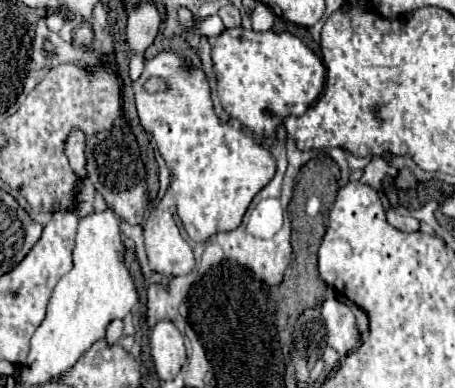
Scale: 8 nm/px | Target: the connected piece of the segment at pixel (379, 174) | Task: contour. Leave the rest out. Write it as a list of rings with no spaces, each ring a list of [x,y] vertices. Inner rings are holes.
[[[372,158],[372,162],[364,168],[364,176],[360,182],[370,188],[382,188],[382,178],[388,172],[392,172],[392,168],[384,158]]]

